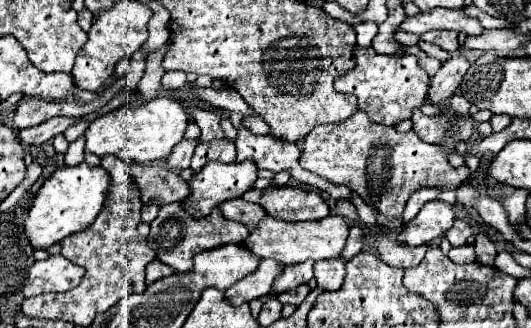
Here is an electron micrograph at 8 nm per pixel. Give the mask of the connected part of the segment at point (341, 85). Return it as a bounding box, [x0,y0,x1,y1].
[334,45,430,125]

